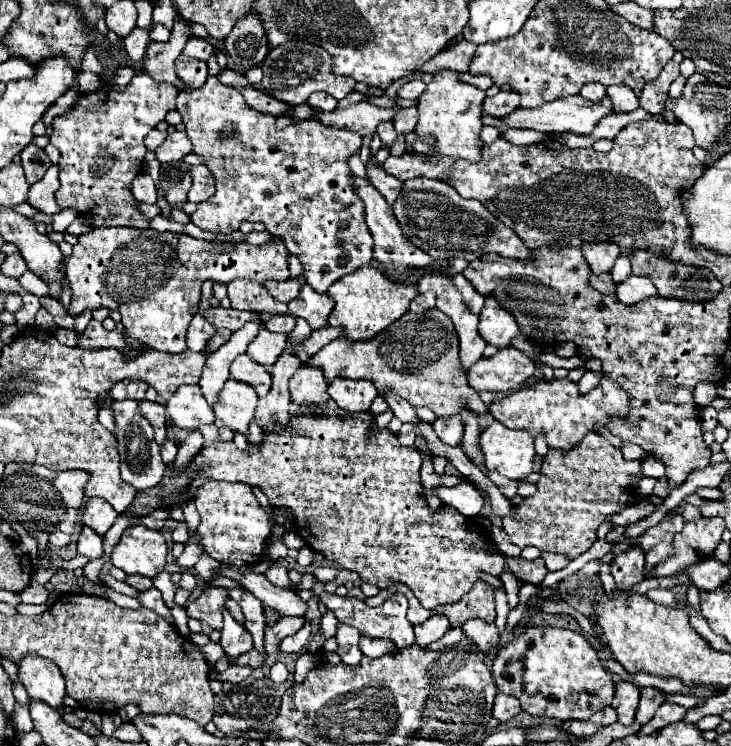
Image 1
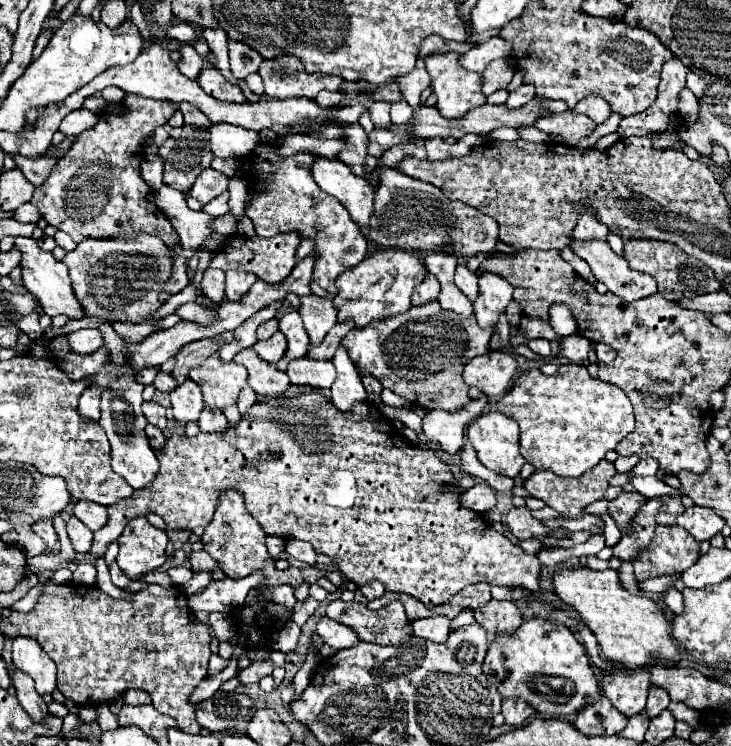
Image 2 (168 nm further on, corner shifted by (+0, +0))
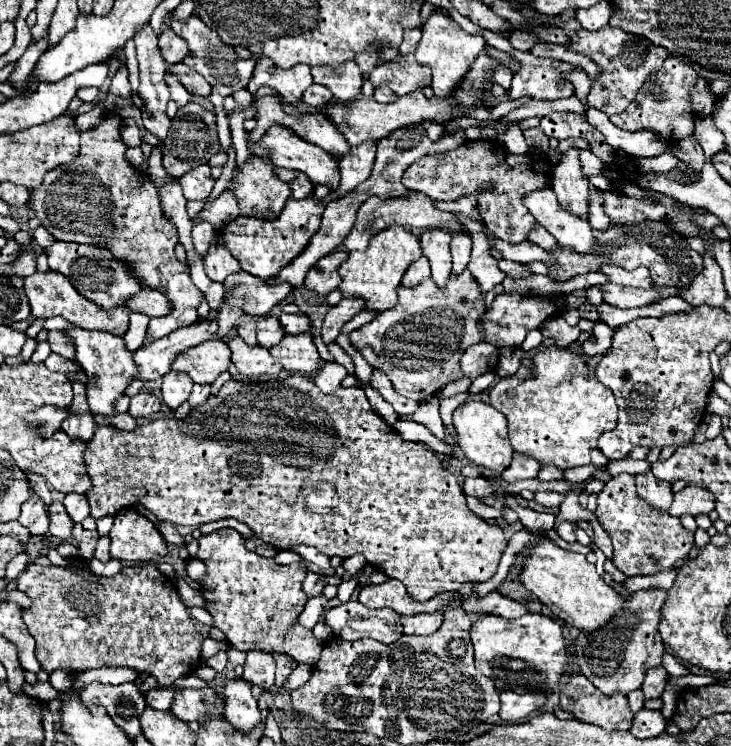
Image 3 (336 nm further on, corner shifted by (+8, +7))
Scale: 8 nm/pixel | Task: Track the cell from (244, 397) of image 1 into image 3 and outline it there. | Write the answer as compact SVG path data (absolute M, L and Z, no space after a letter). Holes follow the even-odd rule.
M205 341L177 355L171 369L187 373L193 383L213 383L231 365L231 351L225 341Z

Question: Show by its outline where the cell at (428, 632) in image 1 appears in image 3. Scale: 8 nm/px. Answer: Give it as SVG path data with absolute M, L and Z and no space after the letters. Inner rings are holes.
M419 613L413 617L401 617L403 631L407 635L431 635L443 623L443 613Z

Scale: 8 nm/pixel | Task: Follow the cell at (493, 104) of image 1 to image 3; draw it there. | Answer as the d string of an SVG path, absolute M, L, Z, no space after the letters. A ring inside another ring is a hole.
M515 51L513 55L521 61L521 69L515 73L515 77L511 81L511 89L507 91L509 99L519 99L525 95L529 95L533 99L563 99L563 97L573 95L573 85L563 79L563 73L571 69L569 63L563 63L561 73L557 73L555 67L551 65L551 59L539 59L539 57L533 57L531 53L521 53L521 51Z

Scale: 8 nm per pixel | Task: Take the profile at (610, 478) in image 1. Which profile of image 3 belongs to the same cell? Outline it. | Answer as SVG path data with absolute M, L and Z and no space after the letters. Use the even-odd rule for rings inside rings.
M541 467L537 479L539 481L559 481L559 479L563 479L563 471L557 467Z

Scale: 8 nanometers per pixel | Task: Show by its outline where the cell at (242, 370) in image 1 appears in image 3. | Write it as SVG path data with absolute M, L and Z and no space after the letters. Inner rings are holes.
M235 335L229 341L229 349L231 349L231 361L235 363L235 367L239 369L239 373L251 377L251 375L279 375L283 367L279 367L279 363L273 361L273 357L269 355L267 349L263 347L249 347L239 335Z

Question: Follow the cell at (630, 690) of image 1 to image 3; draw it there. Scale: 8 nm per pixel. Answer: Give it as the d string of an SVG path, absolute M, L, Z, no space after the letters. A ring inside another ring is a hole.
M663 589L637 591L627 599L623 611L619 611L607 627L591 635L581 633L575 639L575 655L581 673L605 695L613 695L613 693L627 695L635 689L641 689L645 671L649 667L661 667L665 647L657 631L657 625L659 625L661 605L665 603L665 597L667 591Z

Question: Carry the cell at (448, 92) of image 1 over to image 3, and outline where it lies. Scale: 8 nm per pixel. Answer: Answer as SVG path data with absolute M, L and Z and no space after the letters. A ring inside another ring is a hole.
M433 13L425 21L421 31L423 31L423 39L417 45L415 59L417 59L417 63L423 63L431 69L431 73L433 73L431 87L433 87L435 95L445 99L445 97L453 95L453 91L459 87L459 83L467 77L467 73L471 71L471 65L475 63L477 55L481 53L481 49L485 45L485 39L481 35L465 33L451 17L447 17L443 13Z

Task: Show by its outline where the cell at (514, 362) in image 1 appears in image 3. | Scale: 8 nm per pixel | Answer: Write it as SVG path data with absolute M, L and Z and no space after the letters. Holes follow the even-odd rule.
M489 343L471 345L461 357L461 371L469 379L475 379L495 369L497 369L497 347L491 347Z

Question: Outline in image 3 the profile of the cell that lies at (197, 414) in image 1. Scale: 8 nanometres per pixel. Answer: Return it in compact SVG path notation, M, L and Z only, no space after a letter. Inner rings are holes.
M177 371L167 373L163 377L163 387L161 387L165 405L169 409L177 409L181 403L185 403L189 399L191 389L193 389L193 381L191 381L189 375L177 373Z

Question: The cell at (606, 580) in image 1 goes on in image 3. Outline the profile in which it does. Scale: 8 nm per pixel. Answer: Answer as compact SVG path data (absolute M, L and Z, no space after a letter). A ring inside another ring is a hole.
M563 521L559 527L557 527L557 533L559 533L559 537L563 539L563 541L567 541L567 543L577 543L577 539L575 539L575 531L573 531L573 525L571 523L567 523L567 521Z

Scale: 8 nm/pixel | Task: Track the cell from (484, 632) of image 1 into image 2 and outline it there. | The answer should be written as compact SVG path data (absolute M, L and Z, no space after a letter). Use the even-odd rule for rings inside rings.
M489 600L485 606L475 610L475 620L489 634L503 634L507 630L515 630L523 624L523 614L509 600Z

